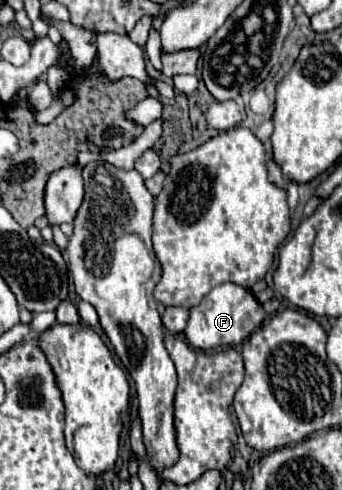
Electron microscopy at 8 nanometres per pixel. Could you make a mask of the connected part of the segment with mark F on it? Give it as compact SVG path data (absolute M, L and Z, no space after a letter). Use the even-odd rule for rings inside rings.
M221 284L215 286L199 306L191 308L189 322L185 328L185 336L191 346L199 350L211 350L217 346L237 346L241 344L253 330L261 326L265 318L265 310L255 300L255 296L237 284Z

